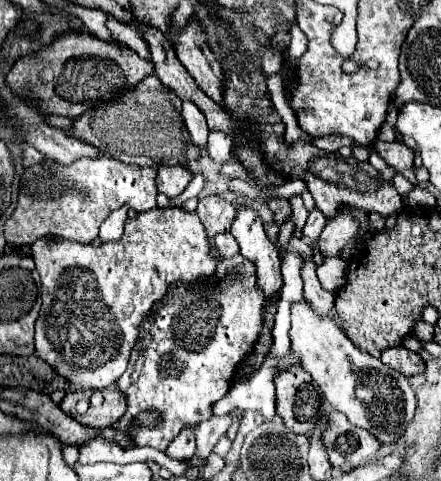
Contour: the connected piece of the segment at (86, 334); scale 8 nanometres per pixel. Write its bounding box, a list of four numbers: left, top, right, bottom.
[31,208,219,390]

